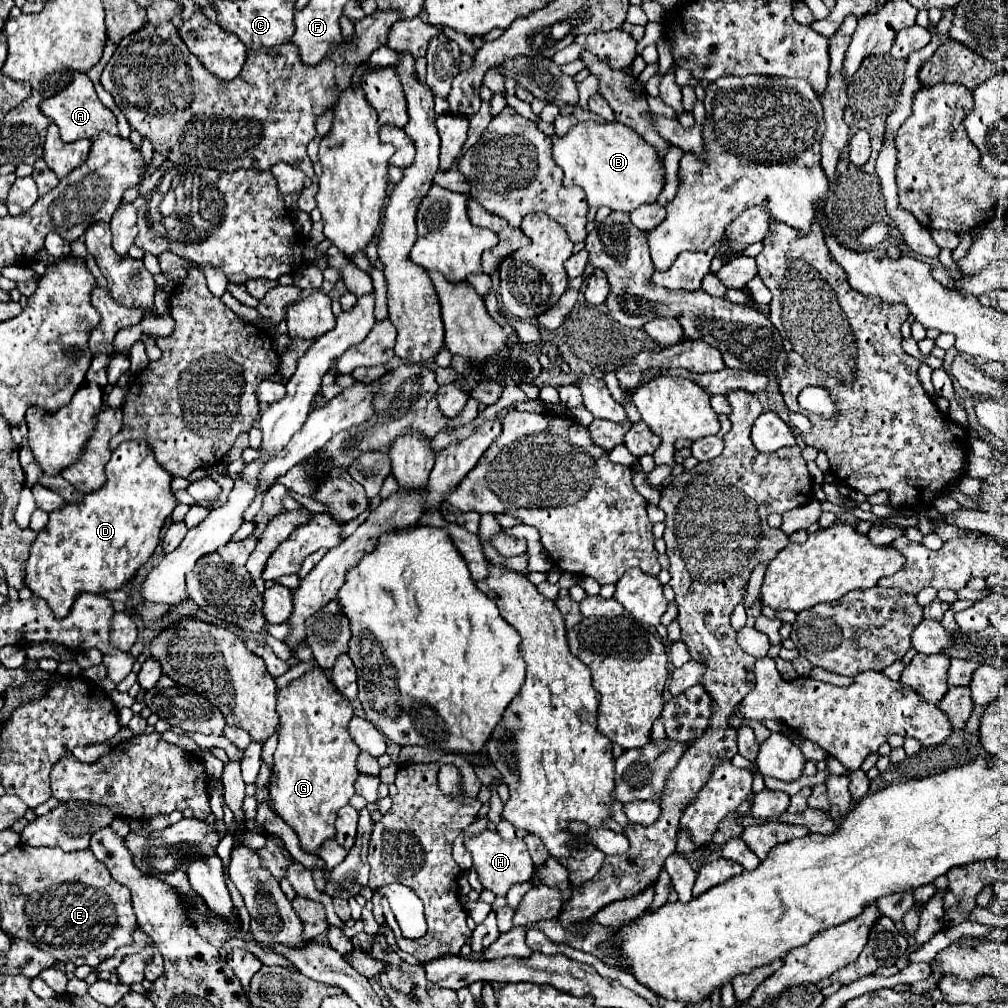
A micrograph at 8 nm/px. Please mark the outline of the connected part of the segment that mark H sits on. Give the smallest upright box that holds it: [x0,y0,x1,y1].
[466,831,534,895]

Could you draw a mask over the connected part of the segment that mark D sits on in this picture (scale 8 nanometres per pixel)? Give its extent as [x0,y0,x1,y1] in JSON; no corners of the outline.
[26,441,178,619]

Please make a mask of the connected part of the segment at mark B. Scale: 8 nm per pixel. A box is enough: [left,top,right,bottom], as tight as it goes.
[552,121,666,213]

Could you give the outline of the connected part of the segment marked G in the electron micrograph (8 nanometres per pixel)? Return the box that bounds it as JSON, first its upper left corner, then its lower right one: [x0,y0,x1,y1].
[268,667,360,853]

